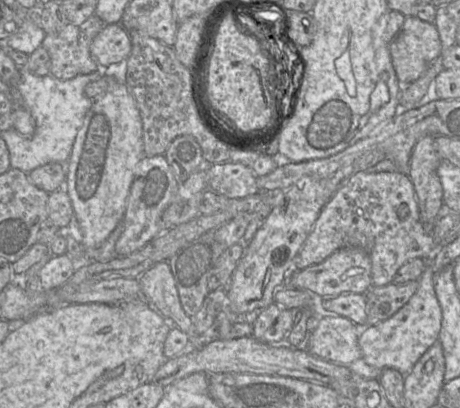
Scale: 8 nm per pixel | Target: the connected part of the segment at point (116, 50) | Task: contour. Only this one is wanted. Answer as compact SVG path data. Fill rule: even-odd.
M118 23L107 24L91 44L91 54L100 68L127 60L131 50L130 33Z

